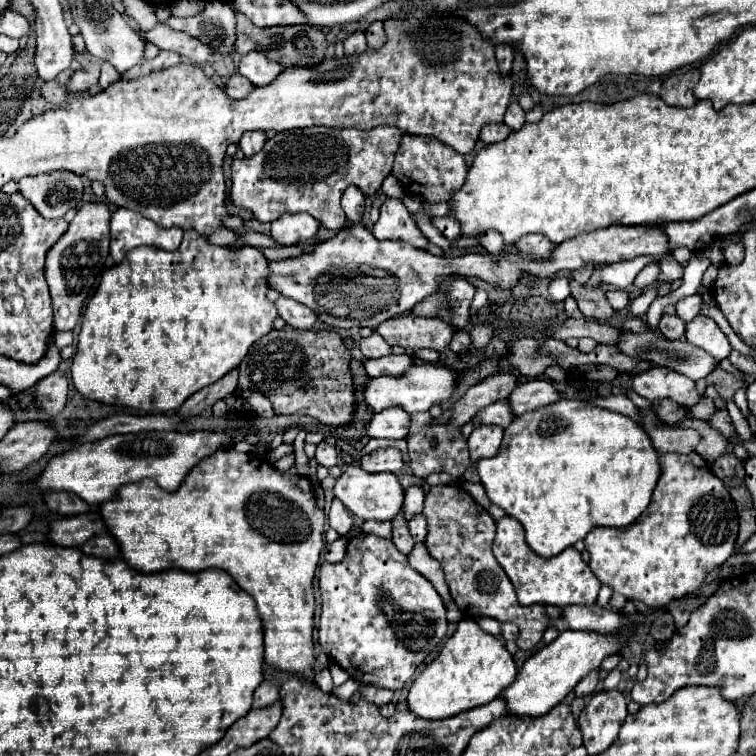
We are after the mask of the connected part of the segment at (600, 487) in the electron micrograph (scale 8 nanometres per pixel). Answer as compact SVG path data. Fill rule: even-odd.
M567 398L517 416L513 424L505 428L499 454L477 462L477 470L489 500L523 524L527 544L543 558L561 554L565 548L583 540L593 528L623 528L635 522L649 506L661 474L657 450L649 434L635 420L583 400ZM547 420L549 424L553 420L553 434L551 428L545 428Z

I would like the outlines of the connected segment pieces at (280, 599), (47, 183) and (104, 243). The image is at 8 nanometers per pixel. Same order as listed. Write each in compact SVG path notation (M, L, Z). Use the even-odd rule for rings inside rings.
M235 450L215 452L187 474L179 490L161 494L153 482L121 486L117 502L105 502L105 506L99 506L99 512L107 530L117 540L125 562L139 572L199 572L207 568L221 568L229 572L233 580L257 600L265 632L265 662L297 678L313 680L313 576L321 548L325 546L325 514L315 504L315 492L307 476L279 472L267 460L251 454Z
M49 172L27 176L17 182L19 192L27 198L41 216L61 218L73 206L79 206L83 182L73 172Z
M85 202L77 210L73 222L69 224L69 230L59 238L59 242L47 254L45 278L53 298L55 330L73 330L73 326L81 316L85 298L97 284L101 266L105 266L105 260L109 256L109 220L111 220L111 210L107 204Z

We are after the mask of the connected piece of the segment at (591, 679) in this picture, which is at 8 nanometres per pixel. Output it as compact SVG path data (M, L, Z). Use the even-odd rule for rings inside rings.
M599 668L593 670L593 674L585 676L577 686L575 686L575 696L589 696L591 692L595 692L599 684Z

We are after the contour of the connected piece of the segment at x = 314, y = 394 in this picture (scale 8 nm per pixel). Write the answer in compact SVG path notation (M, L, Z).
M285 326L281 330L271 330L265 338L259 338L251 348L245 360L241 362L241 388L257 388L263 396L267 396L273 404L275 414L299 414L317 418L323 424L343 426L349 424L355 410L353 398L353 378L349 372L351 352L345 348L341 336L333 330L297 330L293 326Z

